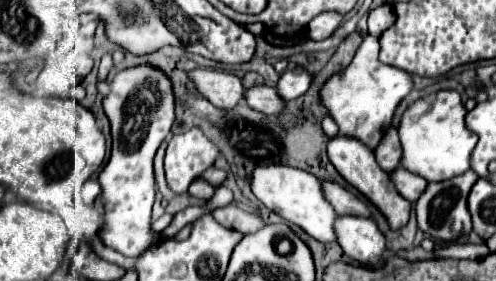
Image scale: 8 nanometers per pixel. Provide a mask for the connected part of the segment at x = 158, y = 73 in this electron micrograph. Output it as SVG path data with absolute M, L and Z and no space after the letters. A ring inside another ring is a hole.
M138 64L116 72L110 82L110 94L104 96L104 112L112 126L112 154L102 168L98 182L102 186L104 214L100 226L100 238L106 246L122 252L124 256L142 254L160 234L152 230L152 204L154 204L154 170L152 160L170 132L174 112L174 88L166 72L152 64ZM106 198L112 198L106 202Z

